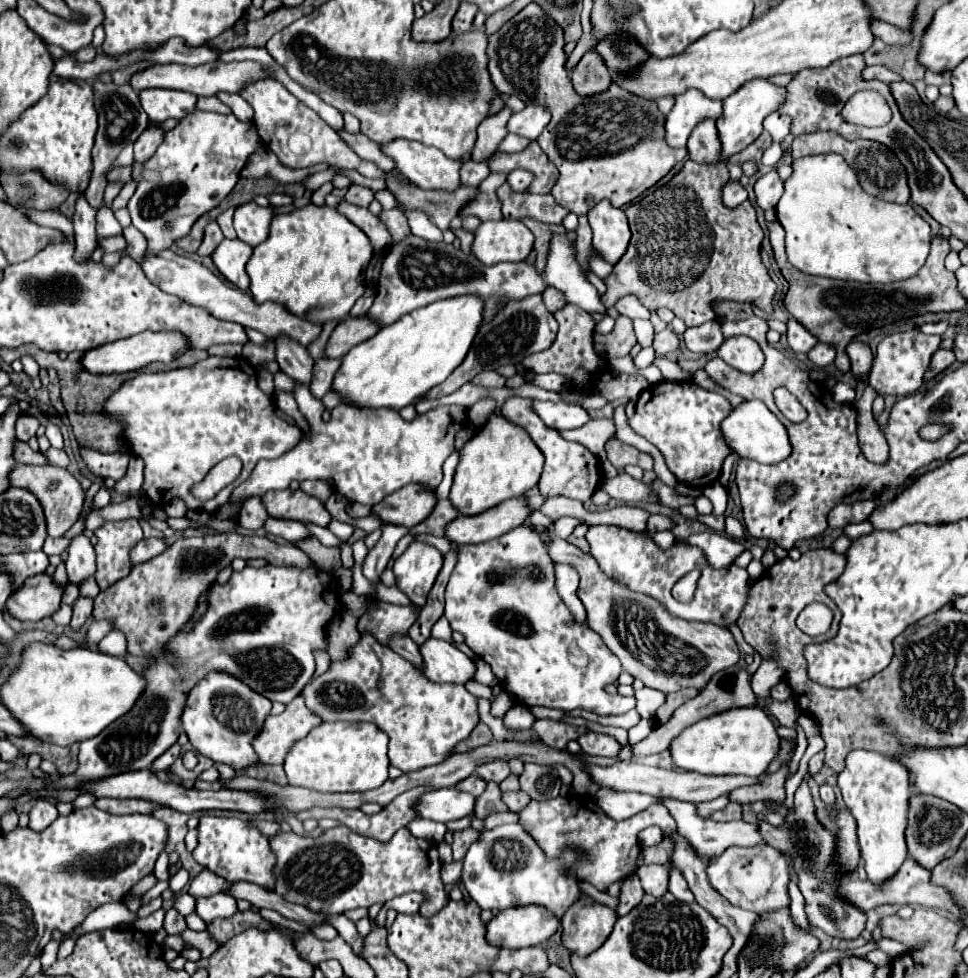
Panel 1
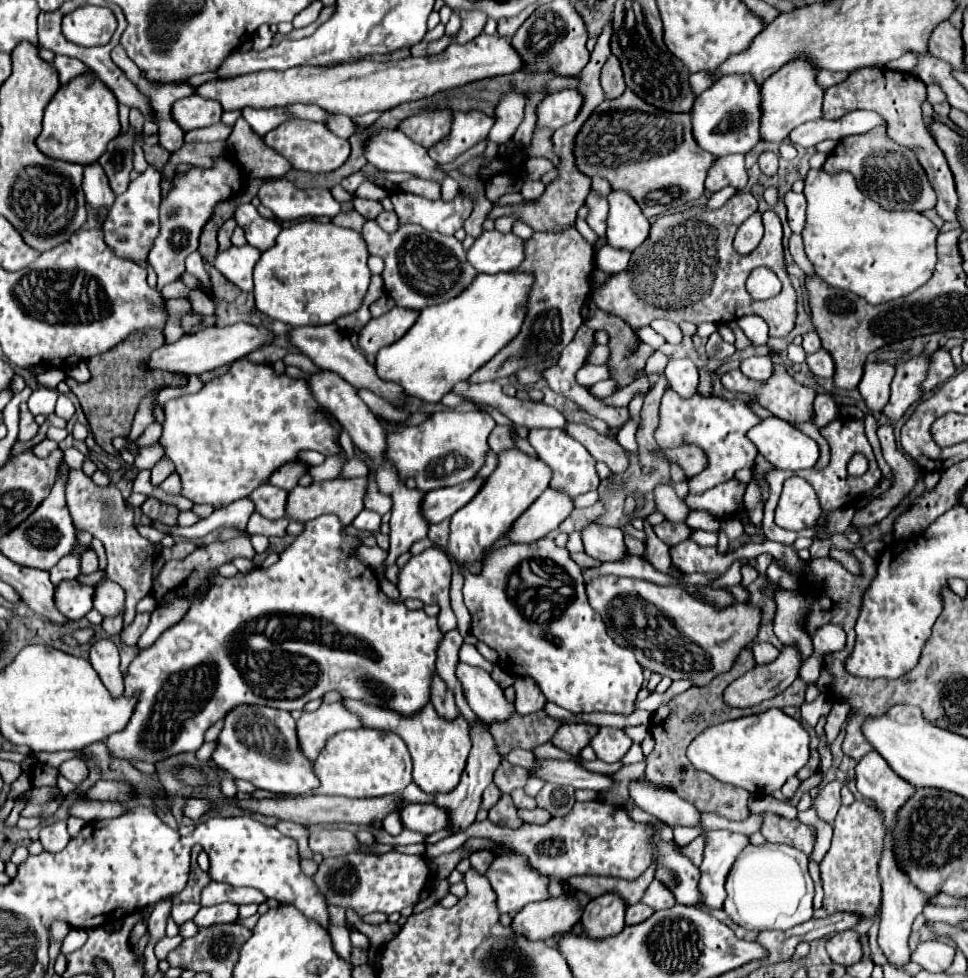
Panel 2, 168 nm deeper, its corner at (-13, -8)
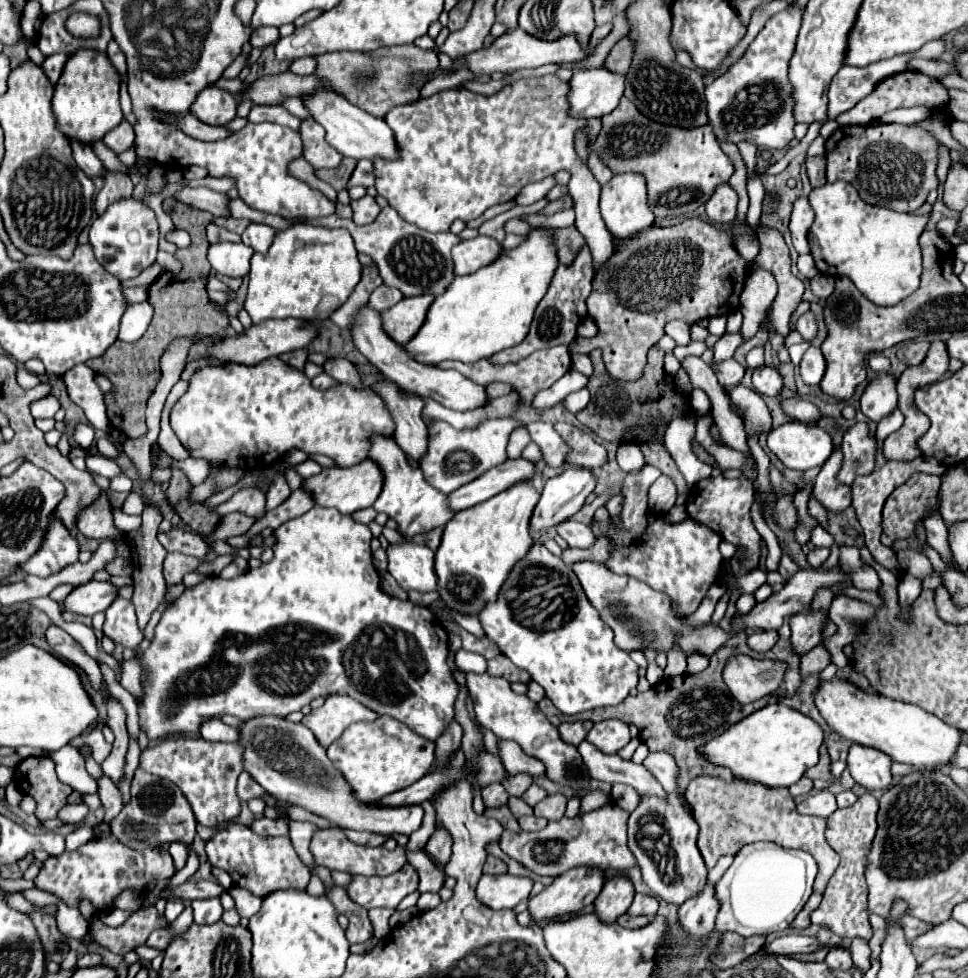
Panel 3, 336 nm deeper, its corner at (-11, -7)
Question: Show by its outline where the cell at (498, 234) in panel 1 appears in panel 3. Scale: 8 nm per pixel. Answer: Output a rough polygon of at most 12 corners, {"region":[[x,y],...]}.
{"region":[[476,236],[452,248],[454,274],[472,274],[498,256],[494,238]]}

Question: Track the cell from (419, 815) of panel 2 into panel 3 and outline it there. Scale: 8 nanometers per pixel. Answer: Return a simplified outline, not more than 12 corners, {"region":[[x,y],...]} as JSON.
{"region":[[252,718],[238,742],[268,794],[384,836],[422,826],[418,804],[360,802],[304,724]]}

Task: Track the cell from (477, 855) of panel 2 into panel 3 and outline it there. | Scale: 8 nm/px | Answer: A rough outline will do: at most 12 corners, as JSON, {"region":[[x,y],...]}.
{"region":[[490,856],[484,874],[506,874],[508,866],[500,858]]}

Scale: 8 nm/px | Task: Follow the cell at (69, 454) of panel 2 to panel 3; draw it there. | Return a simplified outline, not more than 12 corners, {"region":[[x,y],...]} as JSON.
{"region":[[88,456],[88,470],[106,478],[122,474],[112,458]]}

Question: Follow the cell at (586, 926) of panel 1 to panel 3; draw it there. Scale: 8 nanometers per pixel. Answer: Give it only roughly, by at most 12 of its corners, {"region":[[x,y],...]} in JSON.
{"region":[[626,874],[606,880],[596,898],[596,914],[616,922],[634,900]]}

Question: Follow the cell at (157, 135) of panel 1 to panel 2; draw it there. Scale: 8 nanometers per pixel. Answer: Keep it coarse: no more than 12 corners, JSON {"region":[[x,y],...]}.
{"region":[[160,171],[116,197],[104,239],[144,263],[158,235]]}

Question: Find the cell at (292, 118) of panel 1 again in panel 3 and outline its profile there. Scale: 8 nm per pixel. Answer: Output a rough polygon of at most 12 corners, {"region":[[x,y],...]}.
{"region":[[312,118],[302,120],[304,158],[318,168],[336,168],[342,154]]}

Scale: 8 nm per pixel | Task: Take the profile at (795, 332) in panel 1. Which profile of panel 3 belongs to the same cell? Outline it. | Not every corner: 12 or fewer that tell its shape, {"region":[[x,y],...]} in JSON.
{"region":[[812,310],[802,314],[796,330],[806,342],[816,336],[818,324]]}

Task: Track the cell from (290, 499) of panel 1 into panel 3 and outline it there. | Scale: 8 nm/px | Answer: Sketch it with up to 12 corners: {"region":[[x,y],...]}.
{"region":[[372,458],[324,468],[304,488],[316,504],[354,514],[376,502],[384,474]]}

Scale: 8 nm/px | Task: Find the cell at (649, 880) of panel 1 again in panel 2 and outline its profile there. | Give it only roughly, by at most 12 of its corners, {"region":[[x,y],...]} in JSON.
{"region":[[654,879],[642,897],[642,903],[670,909],[676,903],[672,891]]}

